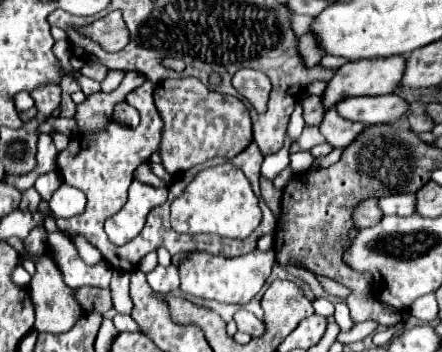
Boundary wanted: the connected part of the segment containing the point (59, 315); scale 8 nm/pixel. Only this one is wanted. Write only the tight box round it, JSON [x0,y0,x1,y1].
[29,254,83,334]

